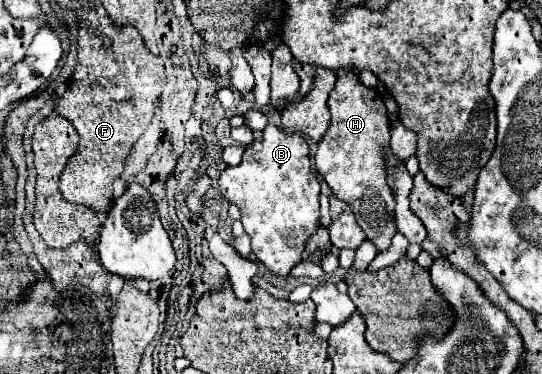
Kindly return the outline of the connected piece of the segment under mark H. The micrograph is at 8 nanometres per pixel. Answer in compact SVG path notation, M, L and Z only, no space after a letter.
M338 69L334 73L336 85L328 99L330 127L318 141L314 163L334 195L352 207L352 213L366 237L378 247L378 251L386 251L386 243L390 243L396 233L396 201L386 183L382 157L382 149L390 143L390 119L380 93L362 85L356 69Z

